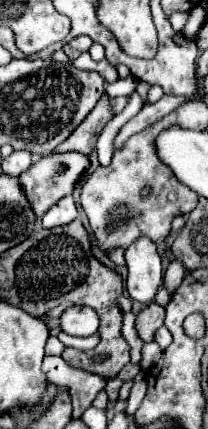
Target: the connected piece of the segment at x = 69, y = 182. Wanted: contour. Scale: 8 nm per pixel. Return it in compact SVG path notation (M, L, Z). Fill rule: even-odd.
M52 153L48 157L42 157L38 163L34 163L28 171L24 171L18 179L22 183L22 189L30 201L36 217L42 217L62 197L70 195L74 191L78 177L84 173L84 169L88 169L88 165L90 165L88 157L84 157L80 153L60 153L60 155Z

